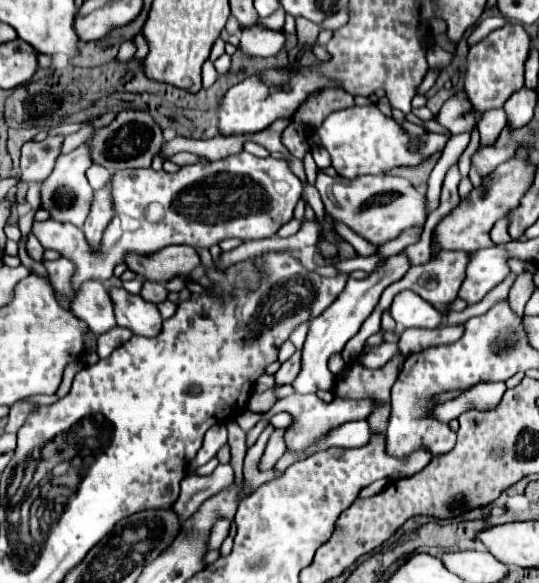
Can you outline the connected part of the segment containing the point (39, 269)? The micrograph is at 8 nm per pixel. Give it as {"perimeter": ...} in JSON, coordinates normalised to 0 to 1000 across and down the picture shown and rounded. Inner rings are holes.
{"perimeter":[[[35,413],[35,444],[39,444],[39,451],[58,465],[58,468],[65,468],[65,472],[76,472],[80,479],[87,479],[91,482],[91,475],[87,475],[87,465],[83,465],[83,455],[80,451],[69,451],[69,448],[61,448],[58,441],[54,441],[54,434],[50,434],[50,424],[46,424],[46,417],[43,413]]]}

